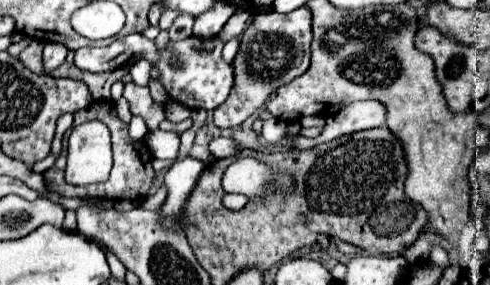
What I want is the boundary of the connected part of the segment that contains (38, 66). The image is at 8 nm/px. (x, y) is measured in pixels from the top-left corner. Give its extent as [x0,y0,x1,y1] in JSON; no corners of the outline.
[18,40,44,74]

